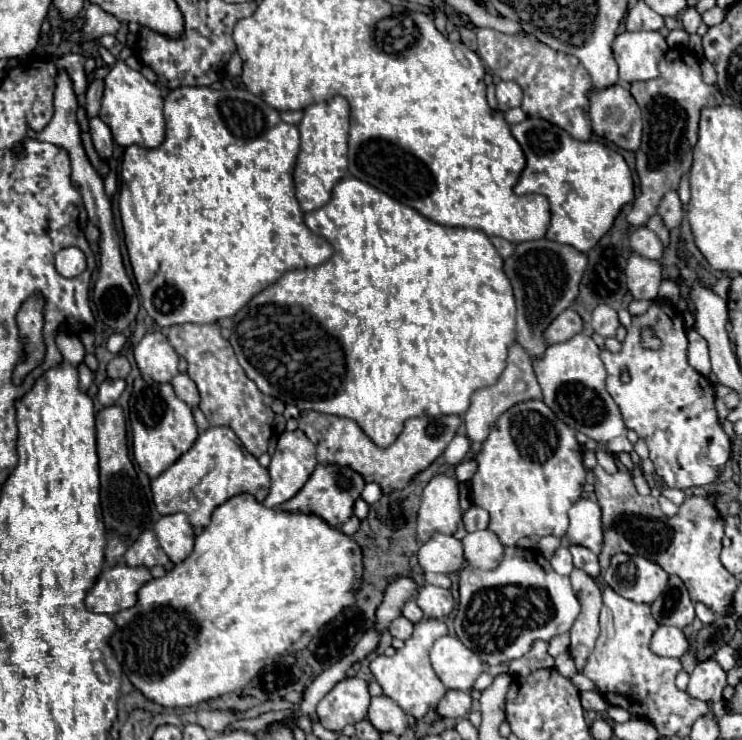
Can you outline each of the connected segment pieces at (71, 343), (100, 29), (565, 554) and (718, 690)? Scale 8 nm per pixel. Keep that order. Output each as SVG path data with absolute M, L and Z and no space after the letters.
M58 333L56 345L58 345L60 353L64 355L64 359L66 359L72 367L78 367L78 365L84 361L86 351L84 351L84 345L82 345L80 337L70 335L70 333Z
M90 5L86 11L86 27L84 27L84 39L98 39L106 33L114 35L120 29L120 21L100 9L100 5Z
M560 547L560 549L556 549L556 553L554 553L550 565L552 565L552 569L554 569L556 573L560 573L560 575L570 575L572 569L574 569L570 549L568 549L568 547Z
M710 657L708 661L696 665L694 673L690 675L686 691L702 701L720 701L724 687L726 687L726 671L714 657Z

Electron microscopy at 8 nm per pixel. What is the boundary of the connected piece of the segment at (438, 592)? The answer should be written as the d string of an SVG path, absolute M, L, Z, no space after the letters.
M424 585L416 597L416 603L426 617L434 619L444 619L454 609L452 593L436 585Z

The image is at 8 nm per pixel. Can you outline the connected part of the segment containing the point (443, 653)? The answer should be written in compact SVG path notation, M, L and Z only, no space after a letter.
M452 635L440 637L432 645L430 661L446 689L470 691L476 677L484 671L480 657L476 657L476 653L472 653L458 637Z

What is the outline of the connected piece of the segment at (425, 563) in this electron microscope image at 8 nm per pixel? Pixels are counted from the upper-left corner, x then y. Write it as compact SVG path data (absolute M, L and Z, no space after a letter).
M436 533L418 551L418 563L424 571L432 573L454 573L464 565L462 541L452 535Z

